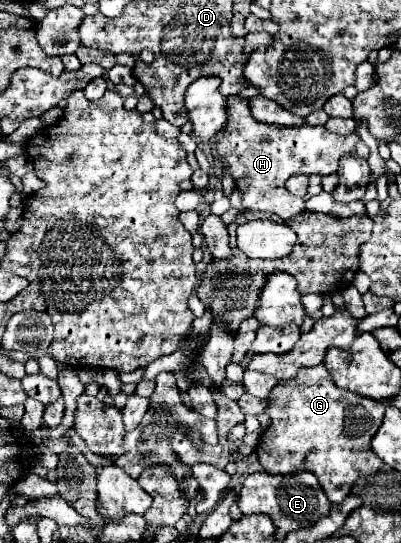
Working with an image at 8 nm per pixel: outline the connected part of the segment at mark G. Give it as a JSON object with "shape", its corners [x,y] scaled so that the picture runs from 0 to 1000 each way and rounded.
{"shape":[[[810,672],[761,676],[736,698],[696,702],[671,724],[661,761],[676,768],[676,783],[641,820],[651,856],[676,871],[771,864],[825,926],[850,926],[890,878],[955,860],[955,849],[925,834],[925,805],[955,775],[960,746],[840,713]]]}

